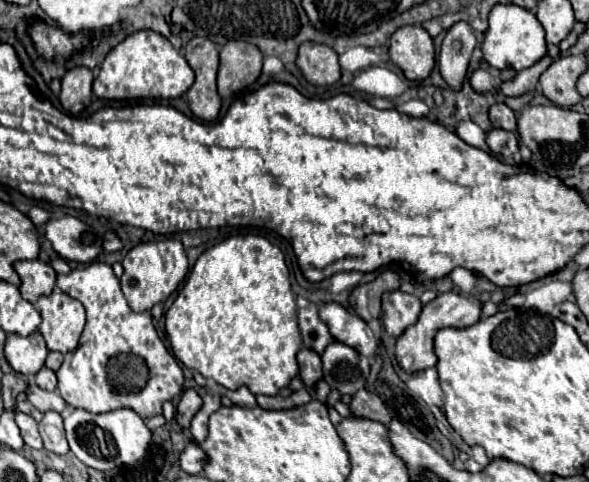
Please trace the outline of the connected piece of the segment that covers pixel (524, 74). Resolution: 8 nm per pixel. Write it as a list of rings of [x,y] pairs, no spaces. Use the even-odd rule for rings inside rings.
[[[544,55],[544,57],[542,57],[536,65],[532,65],[530,69],[524,69],[524,71],[516,73],[514,79],[504,81],[504,83],[502,83],[502,93],[504,93],[506,97],[520,97],[520,95],[524,95],[524,93],[528,93],[528,91],[534,91],[536,85],[538,85],[540,75],[548,69],[550,63],[552,63],[552,59],[550,59],[548,55]]]

